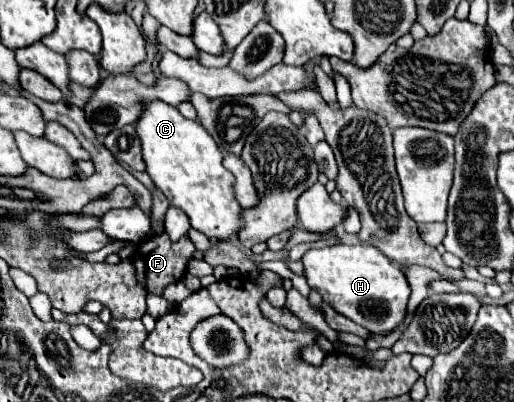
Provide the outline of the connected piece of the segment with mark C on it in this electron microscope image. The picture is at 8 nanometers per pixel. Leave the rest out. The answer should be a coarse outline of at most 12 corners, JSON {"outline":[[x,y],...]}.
{"outline":[[145,101],[147,173],[209,239],[241,229],[223,153],[199,121]]}

